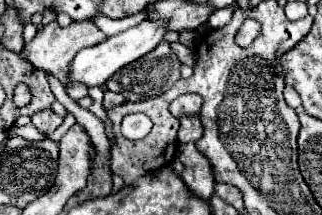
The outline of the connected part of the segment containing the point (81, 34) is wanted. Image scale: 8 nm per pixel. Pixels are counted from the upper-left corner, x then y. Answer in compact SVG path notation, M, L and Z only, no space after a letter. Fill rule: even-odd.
M55 20L45 24L45 26L39 26L35 38L31 42L25 42L23 50L21 50L21 56L31 62L31 66L35 66L37 70L43 70L43 72L49 72L53 74L61 84L67 84L67 74L69 74L69 68L71 68L71 58L83 50L83 48L89 48L89 46L95 46L97 42L103 42L103 38L107 38L97 26L93 26L91 22L71 22L67 28L61 28Z

